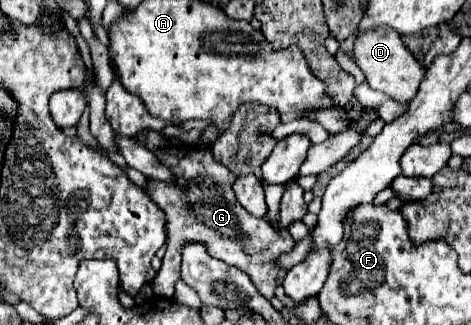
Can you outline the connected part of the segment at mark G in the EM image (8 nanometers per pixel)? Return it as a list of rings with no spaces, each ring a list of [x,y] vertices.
[[[167,143],[157,151],[157,157],[171,169],[175,179],[169,183],[147,179],[145,187],[145,193],[151,197],[151,201],[167,215],[167,253],[163,257],[163,267],[153,281],[155,295],[173,299],[173,287],[181,277],[181,247],[187,243],[201,243],[207,247],[211,257],[245,271],[257,291],[271,301],[275,297],[275,287],[285,277],[285,271],[275,267],[275,257],[289,251],[295,243],[289,231],[277,231],[265,219],[249,215],[237,203],[231,189],[237,175],[213,159],[211,147]]]

